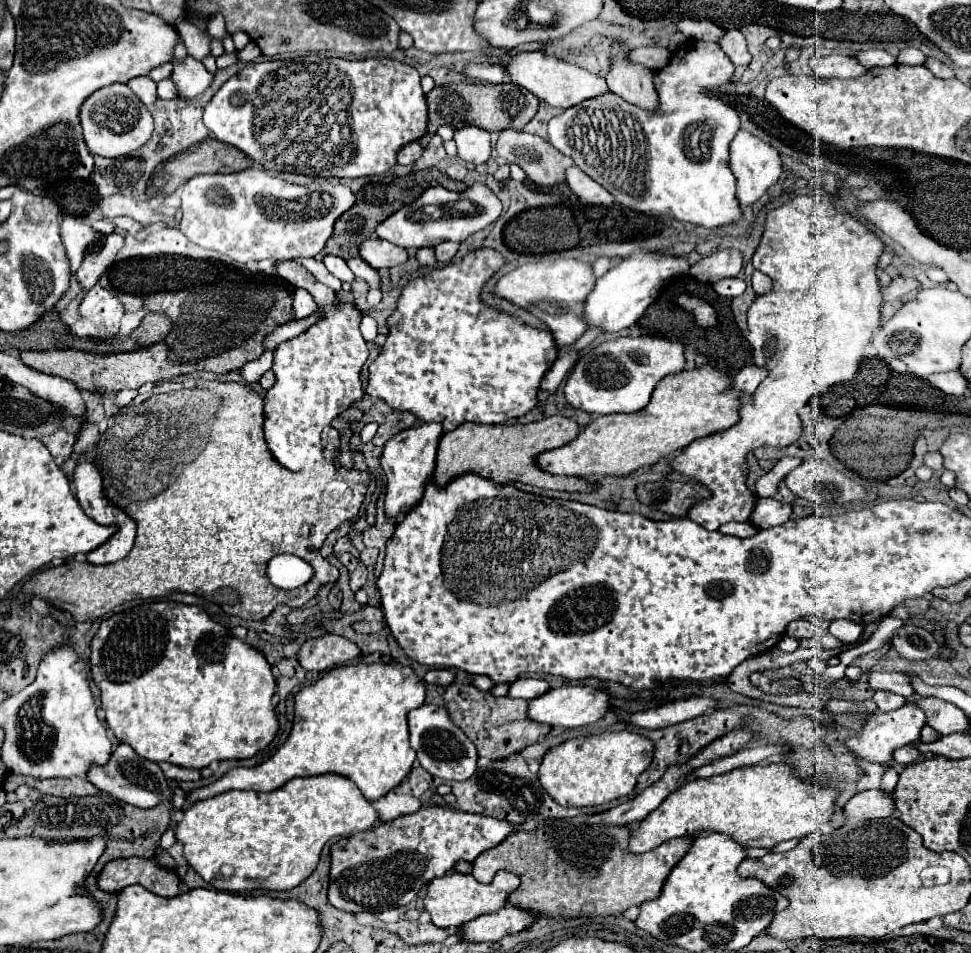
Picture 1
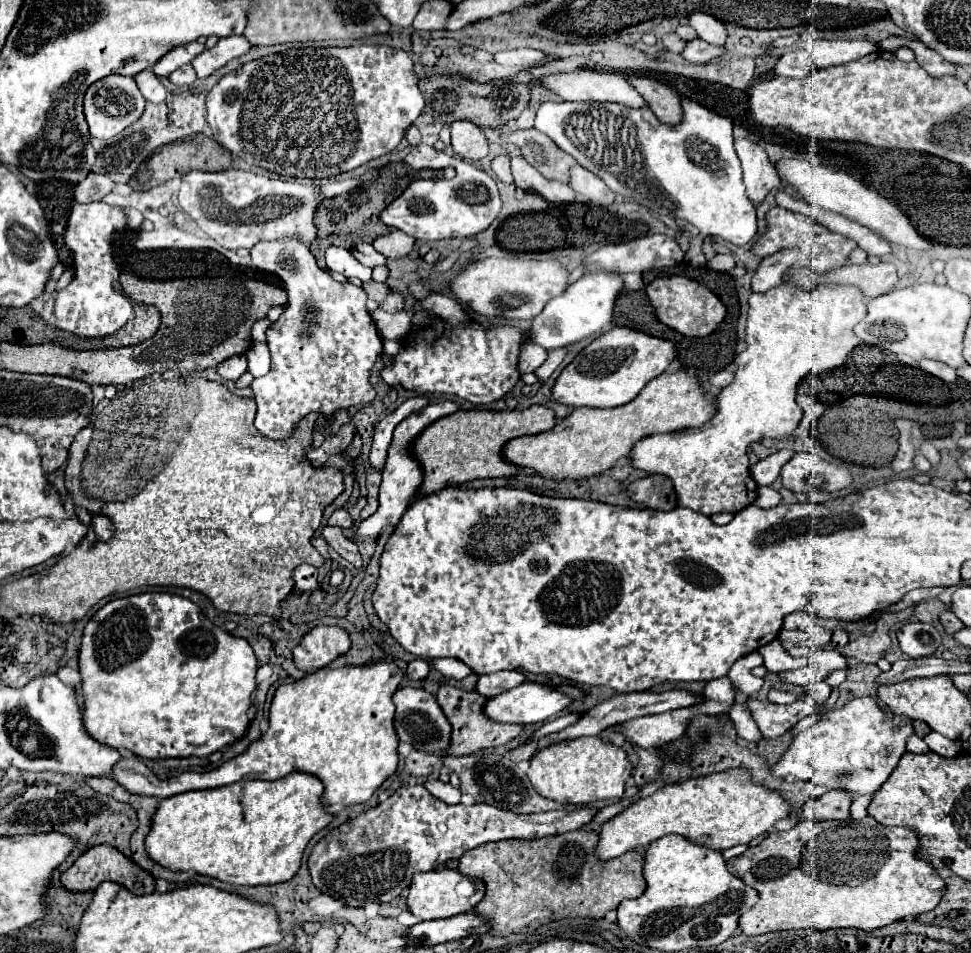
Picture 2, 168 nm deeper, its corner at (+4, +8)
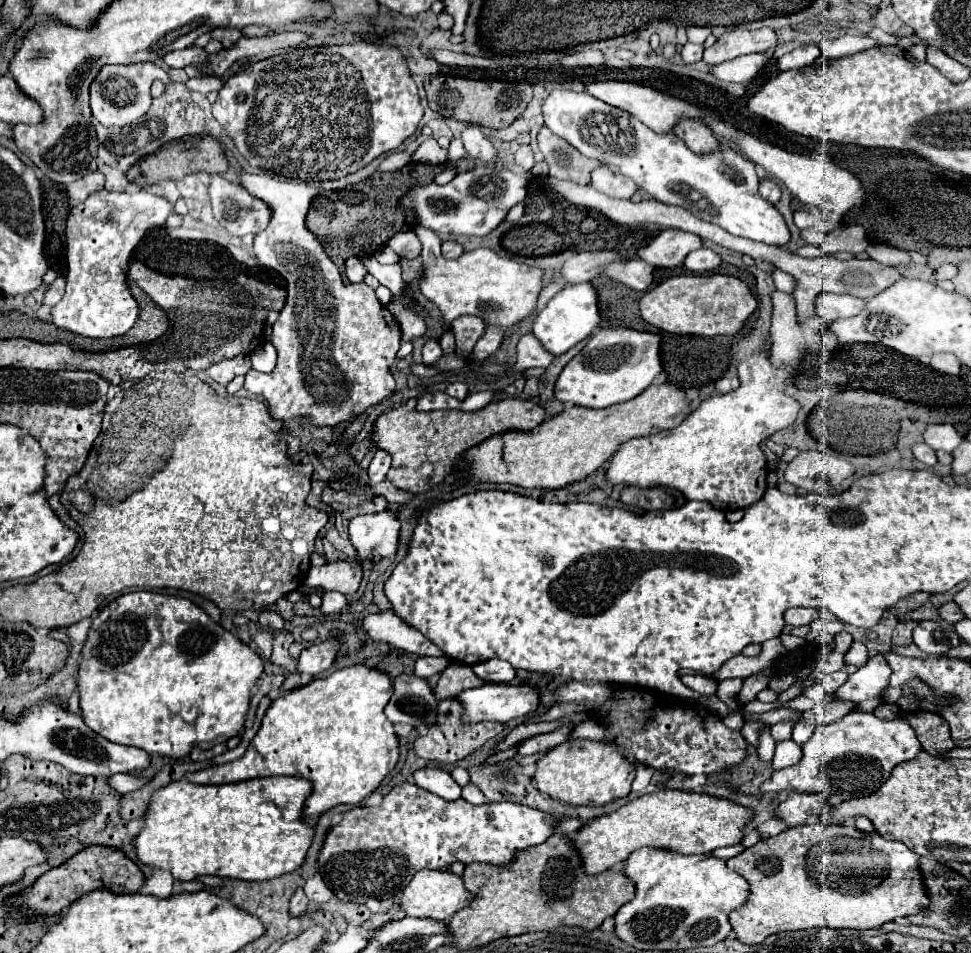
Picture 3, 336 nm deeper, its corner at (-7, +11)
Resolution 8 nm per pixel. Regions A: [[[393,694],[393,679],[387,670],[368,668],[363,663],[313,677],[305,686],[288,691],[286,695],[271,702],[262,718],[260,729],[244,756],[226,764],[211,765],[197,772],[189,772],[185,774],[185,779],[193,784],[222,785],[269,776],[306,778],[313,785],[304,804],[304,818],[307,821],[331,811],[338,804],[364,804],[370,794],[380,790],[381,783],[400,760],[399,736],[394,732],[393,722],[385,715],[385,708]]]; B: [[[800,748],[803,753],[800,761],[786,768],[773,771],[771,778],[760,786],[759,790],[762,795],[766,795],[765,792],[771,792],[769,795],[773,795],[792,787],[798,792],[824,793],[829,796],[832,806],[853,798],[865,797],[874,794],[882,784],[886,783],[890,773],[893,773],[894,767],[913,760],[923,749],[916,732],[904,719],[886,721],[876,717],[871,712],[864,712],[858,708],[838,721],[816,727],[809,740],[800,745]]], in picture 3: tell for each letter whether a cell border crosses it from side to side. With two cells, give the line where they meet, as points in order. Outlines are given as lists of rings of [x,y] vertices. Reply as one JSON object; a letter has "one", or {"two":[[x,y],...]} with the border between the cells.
{"A":"one","B":"one"}

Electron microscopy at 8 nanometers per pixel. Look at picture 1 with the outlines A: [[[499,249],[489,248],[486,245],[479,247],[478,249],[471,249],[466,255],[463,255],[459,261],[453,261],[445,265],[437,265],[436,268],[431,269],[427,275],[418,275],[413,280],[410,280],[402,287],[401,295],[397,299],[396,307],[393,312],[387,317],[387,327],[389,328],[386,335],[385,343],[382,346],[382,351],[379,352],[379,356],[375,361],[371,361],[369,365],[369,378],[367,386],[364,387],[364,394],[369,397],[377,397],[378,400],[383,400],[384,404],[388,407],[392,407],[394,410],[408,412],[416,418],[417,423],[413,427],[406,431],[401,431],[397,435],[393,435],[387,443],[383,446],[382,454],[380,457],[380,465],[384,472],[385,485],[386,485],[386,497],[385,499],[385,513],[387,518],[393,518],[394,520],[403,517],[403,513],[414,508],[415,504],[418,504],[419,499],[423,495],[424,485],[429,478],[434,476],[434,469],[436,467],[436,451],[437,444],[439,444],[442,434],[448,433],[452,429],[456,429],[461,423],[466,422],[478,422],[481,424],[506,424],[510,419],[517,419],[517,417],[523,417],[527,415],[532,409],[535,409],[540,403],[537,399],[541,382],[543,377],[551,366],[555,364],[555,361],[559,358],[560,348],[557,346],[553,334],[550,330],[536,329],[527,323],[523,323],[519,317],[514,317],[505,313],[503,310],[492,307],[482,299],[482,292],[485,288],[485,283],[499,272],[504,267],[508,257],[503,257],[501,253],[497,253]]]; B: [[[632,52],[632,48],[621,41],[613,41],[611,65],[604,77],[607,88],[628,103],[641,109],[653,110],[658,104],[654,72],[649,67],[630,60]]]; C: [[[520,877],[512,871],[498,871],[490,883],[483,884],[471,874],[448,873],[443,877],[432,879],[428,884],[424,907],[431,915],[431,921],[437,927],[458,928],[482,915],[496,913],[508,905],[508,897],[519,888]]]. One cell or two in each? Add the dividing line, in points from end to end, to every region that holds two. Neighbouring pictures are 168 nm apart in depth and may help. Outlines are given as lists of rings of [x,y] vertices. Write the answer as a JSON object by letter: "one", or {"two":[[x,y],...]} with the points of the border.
{"A":{"two":[[417,422],[436,422],[440,426],[442,433]]},"B":"one","C":"one"}

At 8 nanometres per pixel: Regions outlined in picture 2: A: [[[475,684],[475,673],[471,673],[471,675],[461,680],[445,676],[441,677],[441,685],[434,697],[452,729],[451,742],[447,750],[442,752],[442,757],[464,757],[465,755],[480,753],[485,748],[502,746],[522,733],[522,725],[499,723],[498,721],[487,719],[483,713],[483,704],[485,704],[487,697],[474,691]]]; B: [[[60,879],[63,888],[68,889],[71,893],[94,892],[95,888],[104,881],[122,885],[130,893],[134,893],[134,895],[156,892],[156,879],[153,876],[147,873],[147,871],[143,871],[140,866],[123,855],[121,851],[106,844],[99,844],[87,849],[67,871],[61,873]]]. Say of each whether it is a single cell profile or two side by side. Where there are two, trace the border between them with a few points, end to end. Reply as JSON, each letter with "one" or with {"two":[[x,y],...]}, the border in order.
{"A":{"two":[[441,684],[448,683],[467,691],[473,691]]},"B":"one"}

